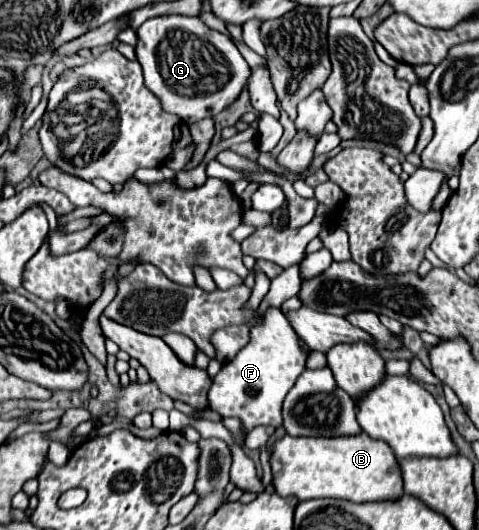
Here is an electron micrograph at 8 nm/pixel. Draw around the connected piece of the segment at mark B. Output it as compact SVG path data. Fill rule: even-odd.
M360 432L356 436L332 438L296 438L282 436L270 450L272 484L280 496L310 498L342 498L350 502L378 502L402 496L400 466L394 452L382 440L374 440Z

